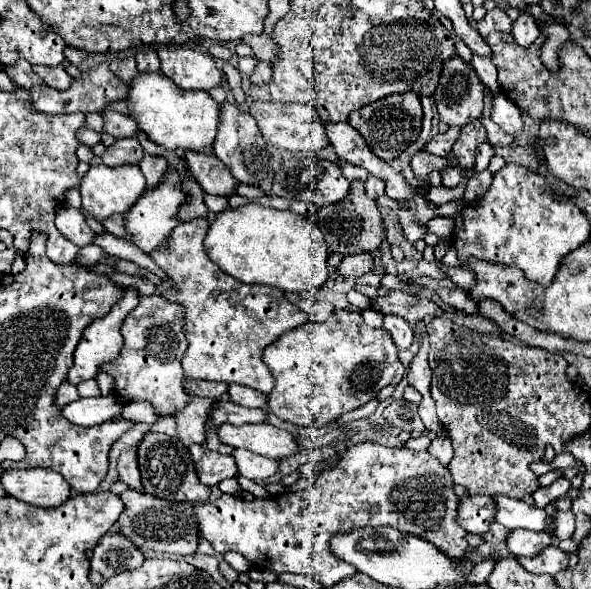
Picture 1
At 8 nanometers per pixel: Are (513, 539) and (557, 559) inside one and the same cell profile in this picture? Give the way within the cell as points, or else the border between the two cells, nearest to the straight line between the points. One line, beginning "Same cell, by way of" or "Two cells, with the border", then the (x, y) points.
Two cells, with the border (516, 558), (534, 558), (535, 556), (537, 556), (537, 554), (541, 553), (541, 550), (544, 550), (545, 548), (547, 548), (547, 546), (551, 545)

